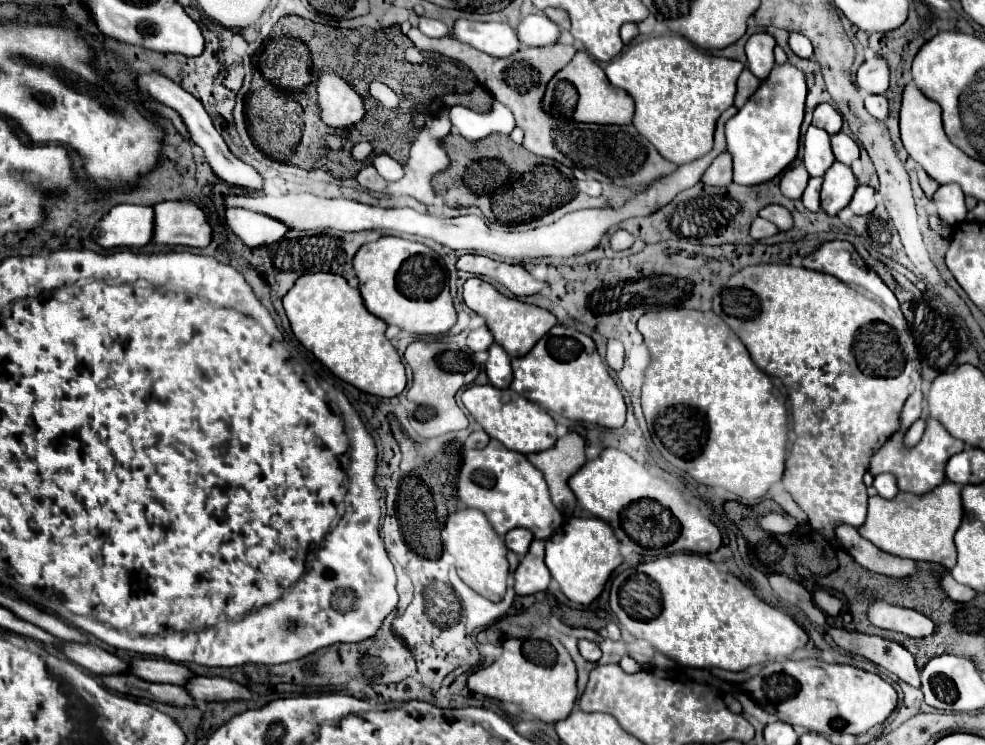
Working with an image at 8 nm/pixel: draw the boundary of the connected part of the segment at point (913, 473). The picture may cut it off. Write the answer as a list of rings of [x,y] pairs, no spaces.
[[[926,416],[926,432],[924,432],[924,438],[920,440],[918,446],[906,450],[902,446],[902,434],[896,432],[886,444],[884,448],[874,454],[872,458],[872,464],[870,464],[870,472],[876,476],[880,472],[892,472],[896,474],[898,478],[898,486],[900,490],[908,490],[908,492],[914,492],[914,494],[922,494],[922,492],[928,492],[932,490],[934,486],[942,484],[944,482],[944,466],[946,466],[946,460],[964,450],[964,442],[962,440],[956,440],[952,438],[946,428],[932,416]]]

